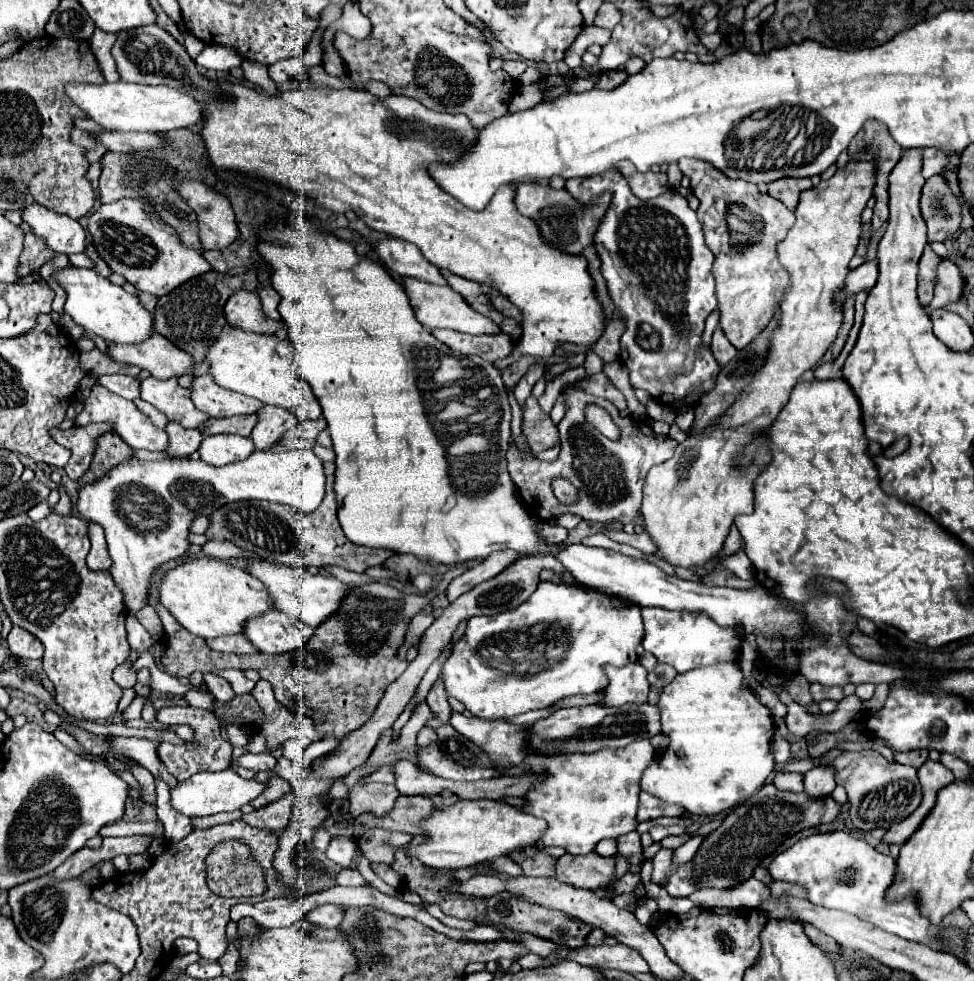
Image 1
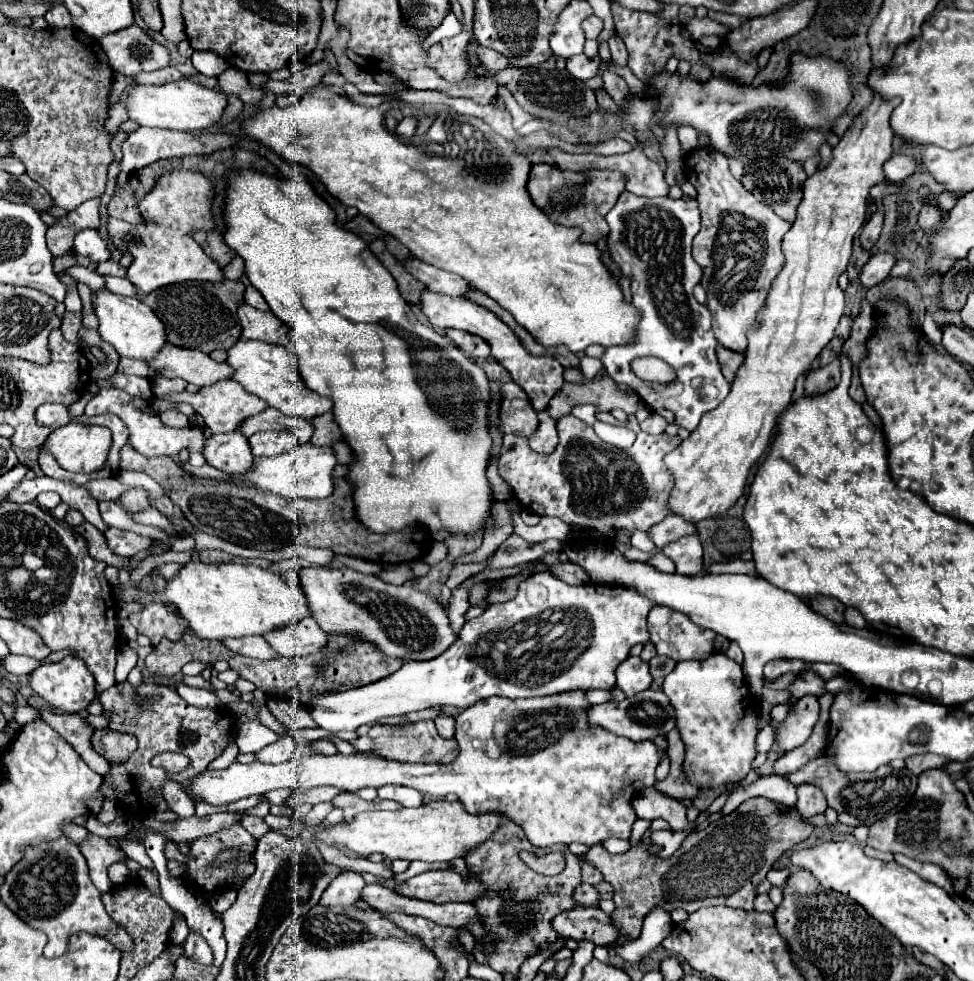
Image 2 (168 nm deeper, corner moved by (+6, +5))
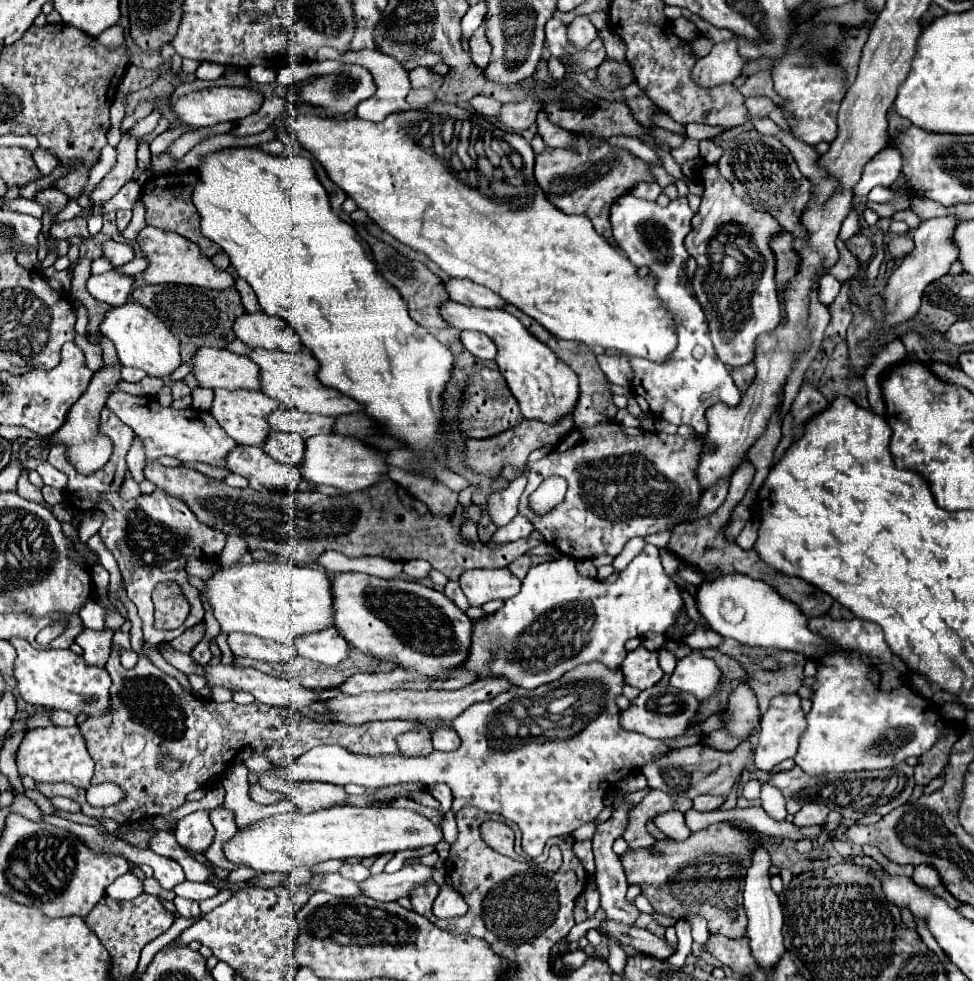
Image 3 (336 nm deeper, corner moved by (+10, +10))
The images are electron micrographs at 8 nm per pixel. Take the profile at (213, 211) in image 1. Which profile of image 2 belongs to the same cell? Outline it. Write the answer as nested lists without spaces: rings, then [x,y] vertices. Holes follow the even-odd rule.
[[[174,170],[158,180],[154,190],[140,202],[140,210],[146,216],[146,224],[134,226],[116,218],[108,220],[108,232],[112,244],[120,252],[134,256],[128,268],[128,280],[142,292],[148,294],[156,288],[200,280],[200,282],[222,282],[224,274],[218,264],[204,254],[204,250],[192,240],[192,230],[210,230],[214,226],[210,206],[214,188],[210,180],[198,172]]]

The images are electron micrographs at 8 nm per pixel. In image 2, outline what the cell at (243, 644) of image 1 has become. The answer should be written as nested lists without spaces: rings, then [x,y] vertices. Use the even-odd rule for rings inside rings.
[[[246,636],[246,638],[234,638],[234,640],[230,638],[230,640],[224,640],[224,646],[236,654],[258,658],[258,660],[272,660],[278,656],[262,636]]]

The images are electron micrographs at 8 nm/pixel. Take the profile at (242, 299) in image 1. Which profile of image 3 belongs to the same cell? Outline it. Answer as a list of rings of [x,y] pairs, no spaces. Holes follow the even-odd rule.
[[[262,311],[240,315],[234,323],[234,333],[248,347],[280,349],[292,353],[302,349],[296,331],[282,317],[272,317]]]

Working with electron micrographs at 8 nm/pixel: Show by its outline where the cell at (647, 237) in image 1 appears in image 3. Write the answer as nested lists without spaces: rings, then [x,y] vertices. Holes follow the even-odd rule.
[[[626,193],[614,201],[610,209],[612,237],[636,267],[648,267],[650,269],[648,275],[656,279],[654,291],[656,297],[662,301],[662,305],[674,317],[678,347],[664,363],[652,363],[642,357],[630,357],[616,349],[606,349],[604,355],[628,359],[634,371],[630,387],[636,395],[648,401],[652,415],[670,421],[674,425],[690,425],[698,435],[704,435],[708,427],[704,411],[718,401],[724,401],[728,405],[738,405],[740,391],[734,385],[728,367],[722,365],[722,361],[716,357],[712,349],[708,321],[694,295],[692,285],[686,279],[686,263],[690,255],[684,249],[684,237],[692,229],[690,223],[692,217],[694,211],[690,209],[686,197],[670,201],[668,207],[660,207],[656,201],[638,199],[632,193]]]

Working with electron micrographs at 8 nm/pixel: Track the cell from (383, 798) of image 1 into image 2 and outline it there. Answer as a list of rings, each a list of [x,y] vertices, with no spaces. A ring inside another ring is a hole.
[[[384,786],[378,788],[378,798],[388,798],[394,800],[402,806],[420,806],[424,796],[420,792],[416,792],[414,788],[406,788],[406,786]]]

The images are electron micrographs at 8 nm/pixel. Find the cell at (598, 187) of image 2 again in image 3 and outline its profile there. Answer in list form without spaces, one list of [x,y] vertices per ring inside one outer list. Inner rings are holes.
[[[578,135],[576,143],[570,149],[546,149],[536,155],[534,177],[548,201],[558,207],[562,213],[584,215],[592,221],[598,235],[610,239],[610,205],[616,197],[628,193],[640,181],[654,181],[648,165],[628,153],[626,149],[610,147],[602,139]],[[612,165],[612,167],[606,167]]]

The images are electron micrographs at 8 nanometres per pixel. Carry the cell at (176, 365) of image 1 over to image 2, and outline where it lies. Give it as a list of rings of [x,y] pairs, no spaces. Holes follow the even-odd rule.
[[[166,344],[150,362],[164,378],[184,378],[200,388],[232,378],[232,368],[226,362],[216,362],[200,350],[186,350]]]

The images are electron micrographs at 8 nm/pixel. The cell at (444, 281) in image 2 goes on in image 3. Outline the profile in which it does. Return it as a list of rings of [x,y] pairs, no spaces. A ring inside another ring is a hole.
[[[450,277],[444,283],[444,289],[448,291],[448,297],[452,301],[458,301],[462,305],[472,305],[472,307],[486,307],[486,309],[502,309],[506,303],[500,299],[496,293],[492,293],[484,285],[476,285],[470,279],[456,279]]]

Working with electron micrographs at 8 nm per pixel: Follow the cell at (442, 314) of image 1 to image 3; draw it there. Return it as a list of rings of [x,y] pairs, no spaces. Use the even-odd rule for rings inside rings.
[[[444,301],[440,305],[442,319],[460,331],[476,329],[486,333],[496,343],[496,365],[504,375],[512,395],[520,403],[522,415],[526,419],[540,419],[546,423],[558,421],[564,413],[576,407],[578,397],[578,381],[576,373],[568,369],[548,347],[544,347],[536,337],[528,333],[528,329],[510,313],[500,309],[476,309],[468,305],[458,305],[456,301]]]

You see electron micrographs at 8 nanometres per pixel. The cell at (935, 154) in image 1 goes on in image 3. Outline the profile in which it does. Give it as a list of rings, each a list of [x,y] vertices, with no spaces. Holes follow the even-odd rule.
[[[884,147],[880,153],[876,153],[864,167],[862,171],[862,179],[856,183],[854,187],[854,195],[856,197],[866,197],[870,193],[872,187],[882,185],[888,187],[892,185],[900,173],[902,173],[902,153],[900,149],[894,147]]]

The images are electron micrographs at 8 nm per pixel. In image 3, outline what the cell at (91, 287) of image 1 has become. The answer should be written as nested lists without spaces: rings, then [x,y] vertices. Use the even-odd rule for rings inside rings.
[[[124,303],[120,307],[112,307],[100,323],[100,333],[102,337],[108,337],[114,343],[122,365],[144,369],[152,377],[164,379],[182,363],[180,345],[176,337],[150,309],[140,303]]]

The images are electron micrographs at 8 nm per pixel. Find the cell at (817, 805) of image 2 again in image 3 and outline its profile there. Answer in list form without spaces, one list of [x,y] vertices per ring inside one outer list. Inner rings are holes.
[[[808,803],[794,815],[794,825],[810,827],[810,825],[824,825],[828,809],[820,803]]]

